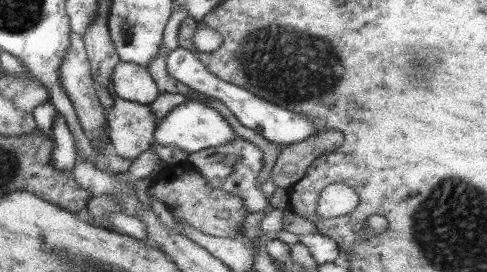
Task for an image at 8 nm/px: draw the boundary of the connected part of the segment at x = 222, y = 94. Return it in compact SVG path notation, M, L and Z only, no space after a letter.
M177 47L168 52L166 58L166 71L181 84L185 84L187 88L208 96L208 98L214 98L219 100L221 104L225 104L228 110L239 121L241 126L245 128L251 128L263 136L265 140L272 142L273 144L293 144L305 140L311 136L313 130L312 122L307 117L301 117L301 115L295 114L286 108L279 108L275 104L271 104L266 100L257 98L254 94L247 92L239 85L228 83L224 80L219 80L214 74L211 74L204 66L199 62L199 59L188 50Z

